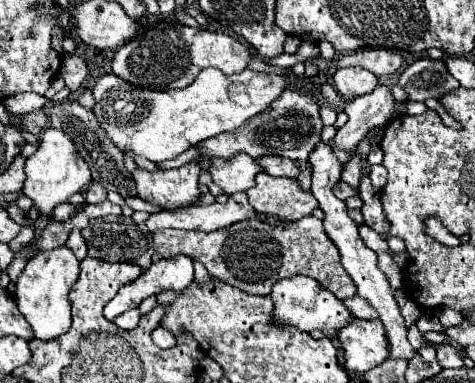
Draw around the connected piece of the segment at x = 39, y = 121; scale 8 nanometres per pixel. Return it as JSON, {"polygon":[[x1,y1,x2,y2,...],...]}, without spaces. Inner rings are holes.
{"polygon":[[33,111,21,117,23,121,23,129,33,133,33,135,41,135,41,131,47,127,47,115,43,111]]}

